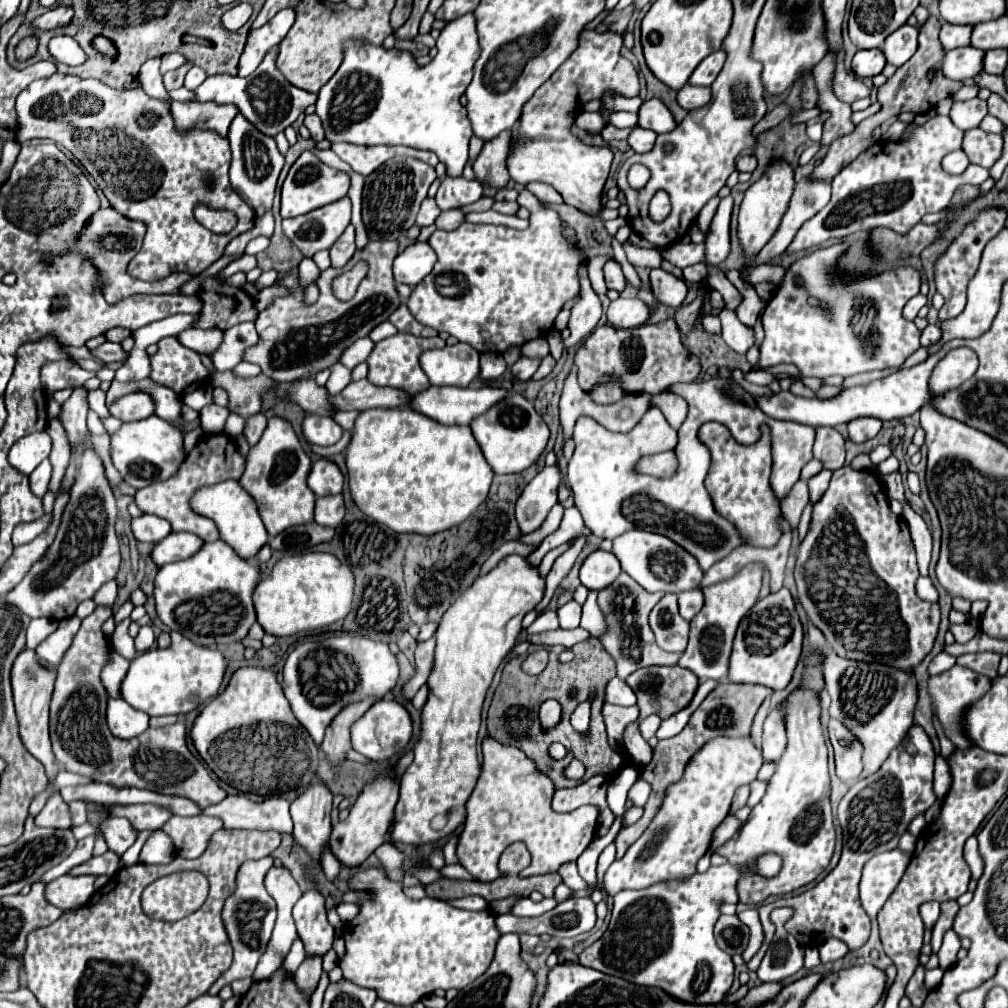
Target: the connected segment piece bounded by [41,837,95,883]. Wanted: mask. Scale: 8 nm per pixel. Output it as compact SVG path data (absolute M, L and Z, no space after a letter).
M85 837L85 839L81 839L81 841L77 843L75 851L73 851L63 863L59 863L59 865L53 867L53 869L49 869L49 871L41 877L41 883L49 883L49 881L53 881L53 879L57 879L57 877L61 877L61 875L65 875L65 873L69 873L73 867L89 861L89 859L93 857L93 843L95 843L95 837Z

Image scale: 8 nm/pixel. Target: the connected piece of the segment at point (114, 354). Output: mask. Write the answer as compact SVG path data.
M103 343L103 345L99 345L97 349L91 349L91 355L95 357L95 359L99 359L99 361L103 361L103 363L111 363L111 361L121 361L121 359L125 359L127 355L123 353L123 349L121 349L121 345L119 343Z

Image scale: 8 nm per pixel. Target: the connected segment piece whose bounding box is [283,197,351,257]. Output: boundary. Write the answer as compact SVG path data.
M343 197L311 213L283 219L285 235L303 251L313 257L321 249L329 249L345 231L351 221L351 201Z

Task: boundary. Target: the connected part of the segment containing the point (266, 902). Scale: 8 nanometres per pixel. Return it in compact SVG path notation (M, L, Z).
M263 857L257 861L247 861L243 863L239 875L237 875L237 889L235 893L227 899L225 907L223 907L223 921L233 945L233 965L215 981L213 987L209 987L209 995L217 995L225 985L229 985L235 979L243 979L243 977L251 977L259 957L263 955L269 939L271 939L271 931L275 925L275 901L273 897L267 893L265 889L265 875L267 871L273 867L273 857Z

